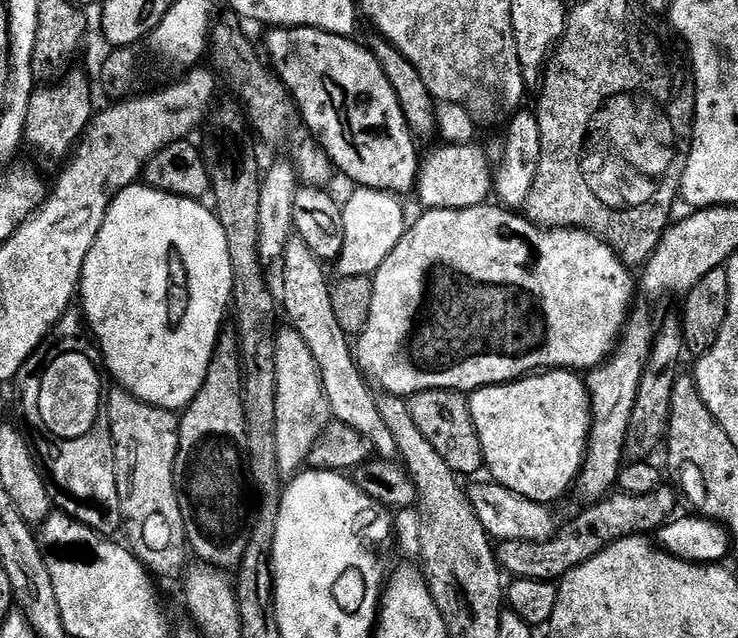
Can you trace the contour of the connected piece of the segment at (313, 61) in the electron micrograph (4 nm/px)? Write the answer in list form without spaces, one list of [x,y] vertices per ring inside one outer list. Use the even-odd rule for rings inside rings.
[[[293,27],[292,44],[296,47],[296,56],[304,68],[312,71],[321,82],[326,93],[327,103],[334,110],[340,112],[340,120],[344,120],[343,126],[334,130],[334,136],[340,141],[336,144],[336,152],[344,164],[356,164],[356,172],[361,176],[363,183],[380,189],[399,190],[398,188],[415,189],[418,180],[412,177],[412,160],[422,160],[419,146],[416,145],[417,133],[406,119],[403,113],[403,104],[399,100],[399,87],[392,81],[388,68],[376,61],[376,56],[368,48],[363,48],[356,38],[347,35],[336,35],[320,28]]]

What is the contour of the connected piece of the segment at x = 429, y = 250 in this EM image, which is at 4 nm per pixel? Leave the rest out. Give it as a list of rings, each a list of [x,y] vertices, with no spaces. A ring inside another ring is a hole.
[[[485,202],[473,208],[434,208],[425,211],[425,216],[407,229],[407,236],[378,269],[380,281],[377,279],[374,284],[368,322],[358,336],[358,360],[363,371],[373,381],[376,379],[393,397],[411,398],[432,388],[454,388],[457,392],[472,394],[478,388],[508,384],[511,380],[519,380],[541,370],[599,369],[613,355],[621,339],[620,331],[624,328],[632,295],[636,292],[632,272],[620,261],[619,254],[606,241],[599,240],[601,237],[595,231],[587,228],[543,227],[519,211],[497,207],[492,202]]]

